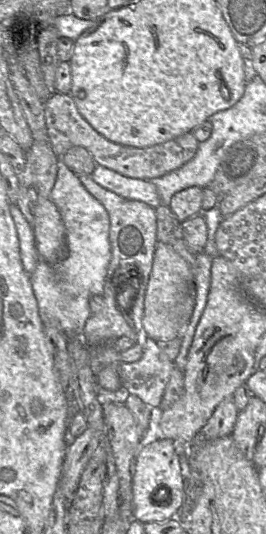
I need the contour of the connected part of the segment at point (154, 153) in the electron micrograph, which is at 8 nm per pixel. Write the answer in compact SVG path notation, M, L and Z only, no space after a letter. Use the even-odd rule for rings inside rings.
M53 93L45 102L44 112L49 141L59 158L71 147L81 146L90 152L98 165L130 178L154 180L177 170L194 157L199 145L199 141L193 132L146 148L129 147L114 143L97 132L82 117L70 94Z

